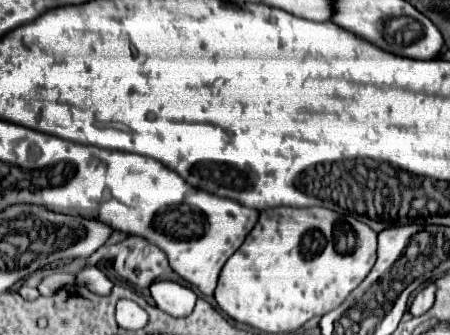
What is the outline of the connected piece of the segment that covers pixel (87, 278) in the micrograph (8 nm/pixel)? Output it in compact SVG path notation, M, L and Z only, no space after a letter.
M84 269L78 273L78 283L86 285L92 293L98 295L108 295L112 289L112 283L108 281L108 277L104 277L98 269Z

